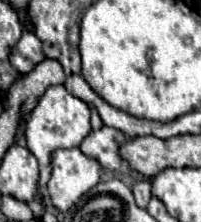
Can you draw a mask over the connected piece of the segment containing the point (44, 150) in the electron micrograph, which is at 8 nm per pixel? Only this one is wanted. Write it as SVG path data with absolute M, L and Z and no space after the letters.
M49 86L39 100L37 108L31 112L27 124L25 124L25 138L27 138L27 148L35 154L41 170L41 180L39 186L47 184L47 178L51 176L51 152L57 148L75 148L79 142L91 132L89 126L89 106L87 102L75 98L67 88L63 86Z

